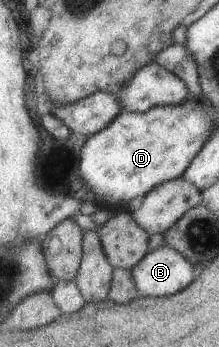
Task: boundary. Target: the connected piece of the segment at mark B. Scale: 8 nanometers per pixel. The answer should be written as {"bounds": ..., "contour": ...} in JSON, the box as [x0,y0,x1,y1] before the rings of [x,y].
{"bounds":[129,245,193,295],"contour":[[[167,245],[147,252],[129,270],[139,295],[171,295],[193,281],[191,262]]]}

